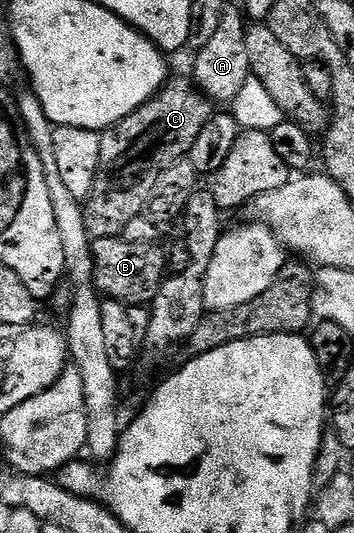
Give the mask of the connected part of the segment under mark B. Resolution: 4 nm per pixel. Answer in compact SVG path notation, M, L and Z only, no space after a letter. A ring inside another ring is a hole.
M106 237L93 239L92 260L94 261L94 277L101 296L117 299L133 305L148 305L156 298L158 289L164 283L168 271L168 256L159 242L146 245L134 245L123 237Z

